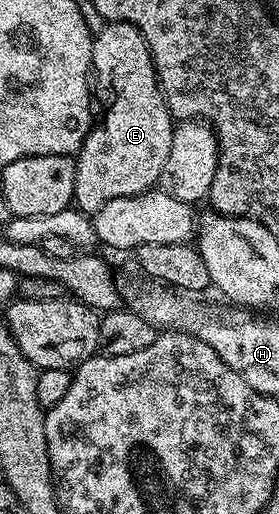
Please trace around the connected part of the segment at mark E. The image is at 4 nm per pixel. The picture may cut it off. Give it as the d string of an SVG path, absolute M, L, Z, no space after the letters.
M114 20L104 27L93 38L91 69L91 92L99 105L99 119L89 129L87 138L81 143L80 152L75 156L73 198L76 207L86 214L98 212L115 198L139 196L152 189L163 170L163 162L167 162L167 154L171 154L171 138L175 127L143 34L128 20Z

